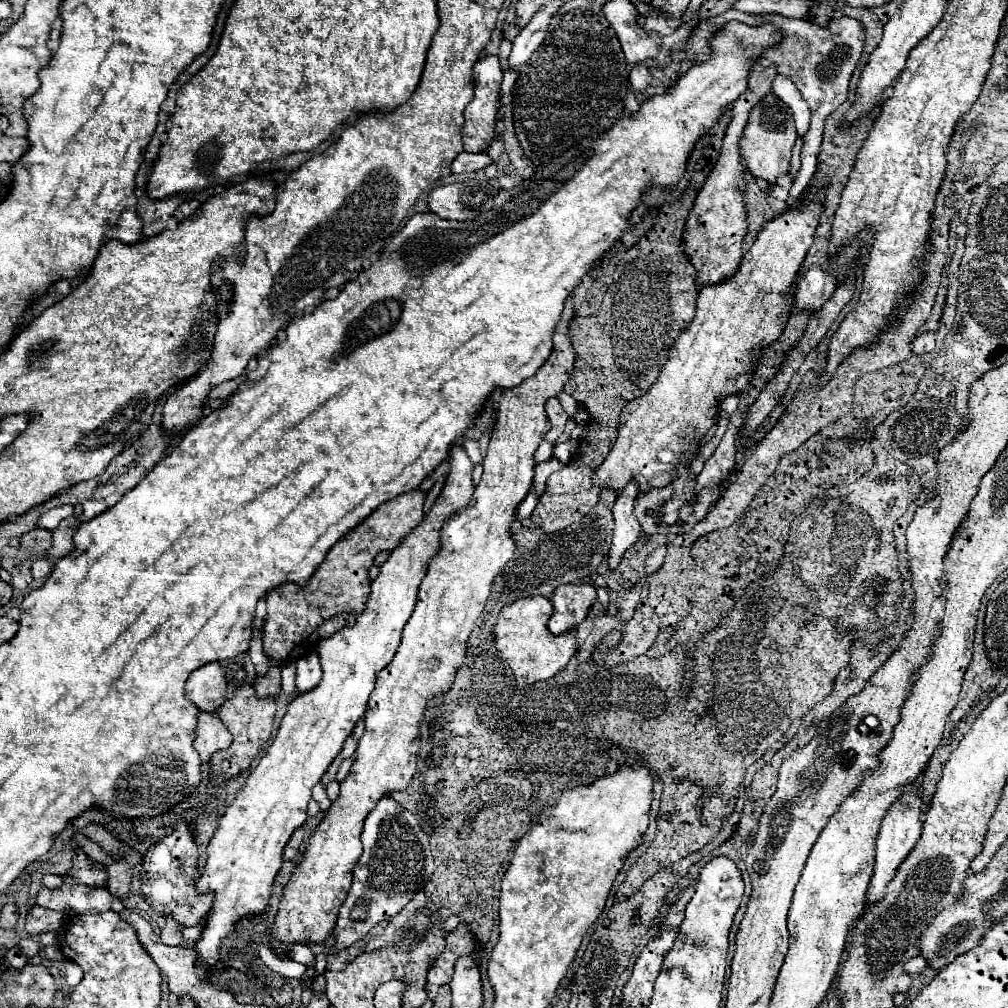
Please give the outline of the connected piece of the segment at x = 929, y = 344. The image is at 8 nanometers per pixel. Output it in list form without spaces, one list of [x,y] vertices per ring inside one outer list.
[[[925,332],[925,334],[919,334],[915,340],[913,340],[913,354],[915,356],[923,356],[927,352],[933,352],[935,350],[935,336]]]

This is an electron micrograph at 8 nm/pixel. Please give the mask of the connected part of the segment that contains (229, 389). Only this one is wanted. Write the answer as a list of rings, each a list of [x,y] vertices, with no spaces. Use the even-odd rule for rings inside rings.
[[[239,376],[237,380],[231,380],[231,382],[219,384],[219,386],[211,392],[211,396],[209,396],[209,398],[211,398],[211,400],[213,400],[213,398],[221,398],[221,400],[223,400],[223,398],[229,398],[229,396],[237,390],[237,386],[239,386],[241,382],[243,382],[243,380],[241,380],[241,376]]]

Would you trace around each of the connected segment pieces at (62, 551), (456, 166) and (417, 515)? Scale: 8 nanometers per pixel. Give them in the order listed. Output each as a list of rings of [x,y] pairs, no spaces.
[[[69,516],[53,530],[53,546],[47,550],[47,558],[57,562],[59,558],[67,556],[75,548],[73,534],[77,526],[79,526],[79,516]]]
[[[461,152],[455,162],[451,164],[451,172],[461,174],[461,172],[477,172],[485,166],[489,166],[493,160],[487,154],[469,154],[469,152]]]
[[[421,490],[407,492],[391,502],[381,504],[363,524],[359,524],[349,536],[345,536],[339,544],[335,544],[325,562],[313,574],[307,586],[283,584],[283,588],[271,590],[267,594],[267,620],[263,628],[263,650],[277,664],[285,664],[289,660],[303,658],[311,654],[317,646],[317,628],[343,612],[359,614],[365,610],[367,596],[371,590],[369,568],[373,566],[373,558],[383,550],[393,550],[399,546],[407,534],[423,520],[423,502],[425,494]]]

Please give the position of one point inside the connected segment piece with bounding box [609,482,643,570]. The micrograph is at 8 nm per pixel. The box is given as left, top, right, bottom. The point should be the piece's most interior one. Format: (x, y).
(626, 533)

